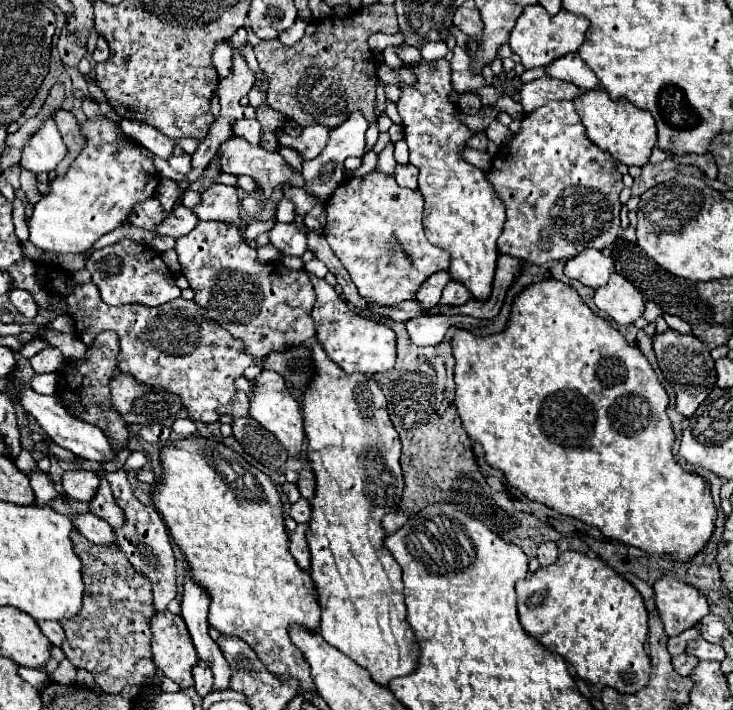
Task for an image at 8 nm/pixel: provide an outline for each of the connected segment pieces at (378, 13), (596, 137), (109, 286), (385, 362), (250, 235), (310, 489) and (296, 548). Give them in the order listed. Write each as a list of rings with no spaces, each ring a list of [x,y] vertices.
[[[379,2],[345,16],[315,18],[307,24],[305,36],[293,46],[283,46],[281,40],[259,42],[253,46],[261,70],[269,76],[269,106],[283,112],[303,128],[315,124],[337,128],[351,116],[351,112],[361,112],[369,124],[377,124],[373,106],[377,62],[375,54],[367,46],[367,38],[375,32],[397,32],[397,14],[393,4]]]
[[[605,88],[587,90],[581,96],[577,96],[573,104],[583,120],[587,136],[603,150],[607,150],[617,162],[623,162],[627,166],[645,166],[649,162],[651,150],[657,142],[657,130],[655,120],[647,110],[637,110],[637,106],[633,106],[625,98],[613,100]]]
[[[123,238],[101,250],[93,250],[93,254],[87,258],[85,268],[91,272],[91,278],[97,284],[101,298],[111,306],[133,302],[145,306],[161,306],[181,296],[181,288],[175,284],[175,278],[167,264],[159,260],[159,252],[129,238]]]
[[[311,276],[311,282],[315,286],[315,308],[311,310],[311,318],[315,320],[315,338],[317,342],[323,346],[323,350],[327,352],[327,356],[339,366],[343,368],[347,374],[353,372],[361,372],[367,376],[379,374],[379,372],[391,372],[395,366],[395,358],[397,358],[397,350],[395,350],[395,332],[383,324],[383,322],[375,322],[369,318],[361,318],[357,316],[339,296],[339,292],[329,286],[323,278],[315,278]]]
[[[277,208],[274,209],[273,215],[267,222],[251,222],[251,224],[245,228],[245,240],[251,242],[251,240],[255,240],[259,234],[271,230],[276,222],[276,211]]]
[[[301,470],[299,476],[301,478],[299,478],[297,486],[301,490],[301,496],[307,500],[313,500],[313,496],[315,496],[315,474],[311,470]]]
[[[299,524],[295,528],[295,532],[291,534],[291,554],[295,556],[295,560],[299,562],[299,566],[303,570],[309,570],[311,566],[311,554],[309,554],[309,546],[305,540],[305,532],[307,532],[307,524]]]

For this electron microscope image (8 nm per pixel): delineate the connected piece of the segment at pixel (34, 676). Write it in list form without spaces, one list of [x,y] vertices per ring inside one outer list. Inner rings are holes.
[[[19,668],[19,676],[29,682],[33,688],[37,690],[43,690],[43,686],[49,684],[47,680],[47,674],[43,670],[31,670],[31,668]]]

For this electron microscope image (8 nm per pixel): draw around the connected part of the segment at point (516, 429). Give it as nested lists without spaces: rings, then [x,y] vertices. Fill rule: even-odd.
[[[555,278],[529,284],[513,298],[511,316],[505,324],[505,330],[497,334],[489,334],[489,336],[475,336],[469,330],[459,328],[451,340],[451,346],[453,346],[453,356],[455,356],[455,386],[457,386],[455,406],[461,416],[463,428],[467,430],[471,438],[475,438],[483,446],[485,460],[493,468],[501,470],[511,486],[521,490],[527,498],[557,510],[559,514],[573,516],[589,526],[597,526],[603,532],[603,536],[609,540],[637,546],[649,554],[675,554],[675,558],[679,558],[681,562],[687,562],[707,544],[715,528],[717,510],[713,506],[713,498],[711,498],[707,482],[701,476],[683,470],[671,454],[675,434],[665,412],[669,404],[669,396],[663,384],[657,380],[657,374],[651,368],[649,360],[643,356],[643,352],[637,346],[631,346],[623,338],[623,334],[619,334],[605,318],[597,316],[583,300],[579,300],[579,294],[575,292],[575,288]]]

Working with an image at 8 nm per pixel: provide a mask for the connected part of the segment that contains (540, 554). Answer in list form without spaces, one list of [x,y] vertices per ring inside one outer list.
[[[545,542],[545,544],[539,544],[537,548],[537,560],[541,566],[551,566],[557,562],[557,556],[559,556],[559,550],[557,550],[557,544],[555,542]]]

